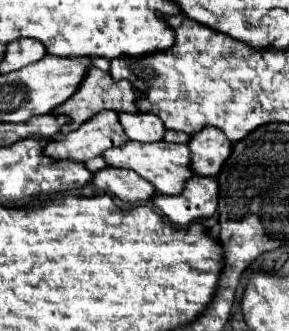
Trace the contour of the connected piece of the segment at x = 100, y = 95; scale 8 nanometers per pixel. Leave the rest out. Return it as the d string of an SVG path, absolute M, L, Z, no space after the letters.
M94 66L90 68L90 76L82 80L82 88L78 88L78 92L74 92L66 104L54 108L54 114L66 114L72 120L74 128L78 128L82 122L102 110L136 112L136 98L138 92L128 80L116 82L108 72L102 72Z

